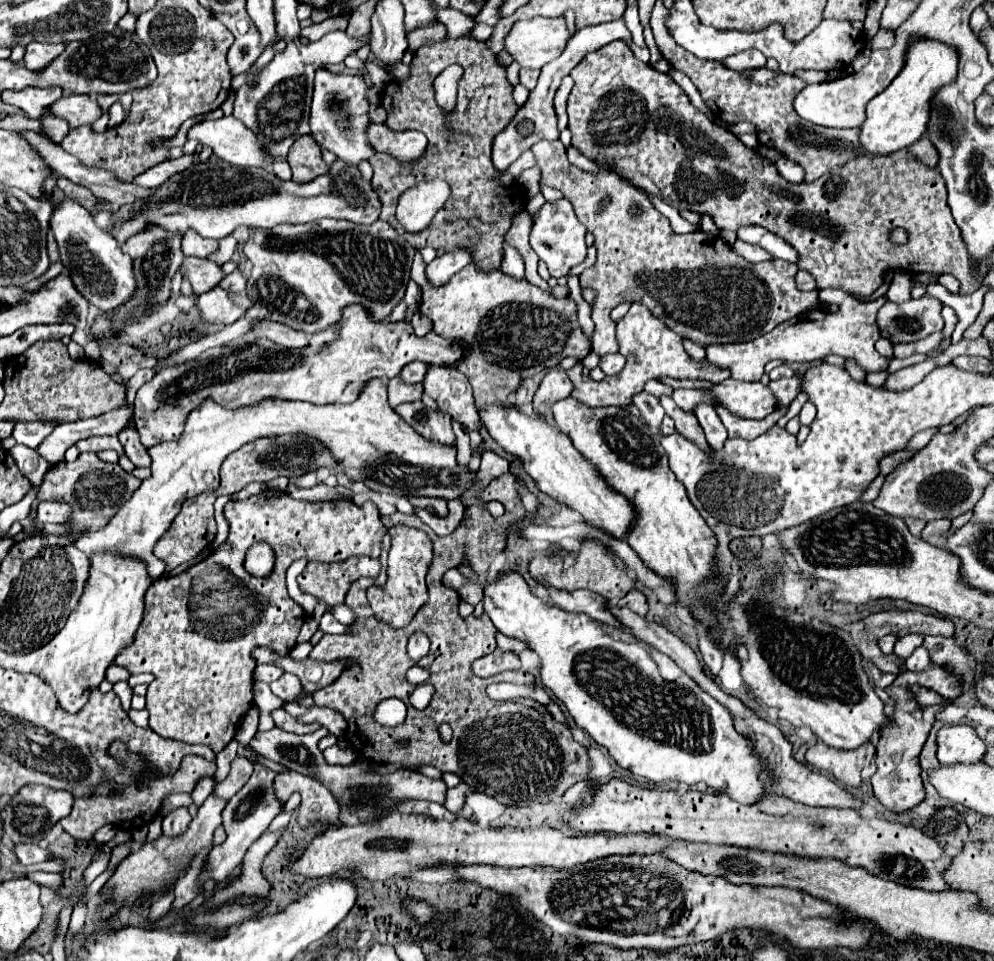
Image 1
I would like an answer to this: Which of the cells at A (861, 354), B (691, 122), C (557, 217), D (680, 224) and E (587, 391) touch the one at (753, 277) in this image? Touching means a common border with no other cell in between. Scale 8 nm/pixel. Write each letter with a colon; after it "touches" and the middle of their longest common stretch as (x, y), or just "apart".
A: touches (764, 334)
B: touches (625, 180)
C: touches (574, 213)
D: touches (667, 218)
E: touches (658, 318)

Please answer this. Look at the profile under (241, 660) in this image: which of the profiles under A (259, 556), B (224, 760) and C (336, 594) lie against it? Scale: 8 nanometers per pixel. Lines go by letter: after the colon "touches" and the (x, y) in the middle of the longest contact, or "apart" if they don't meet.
A: touches (273, 563)
B: touches (224, 746)
C: touches (343, 559)

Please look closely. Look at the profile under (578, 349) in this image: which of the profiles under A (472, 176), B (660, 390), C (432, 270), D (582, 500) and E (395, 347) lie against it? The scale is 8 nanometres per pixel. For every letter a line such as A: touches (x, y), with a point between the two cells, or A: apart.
A: touches (482, 270)
B: apart
C: touches (451, 277)
D: touches (490, 404)
E: touches (452, 339)

